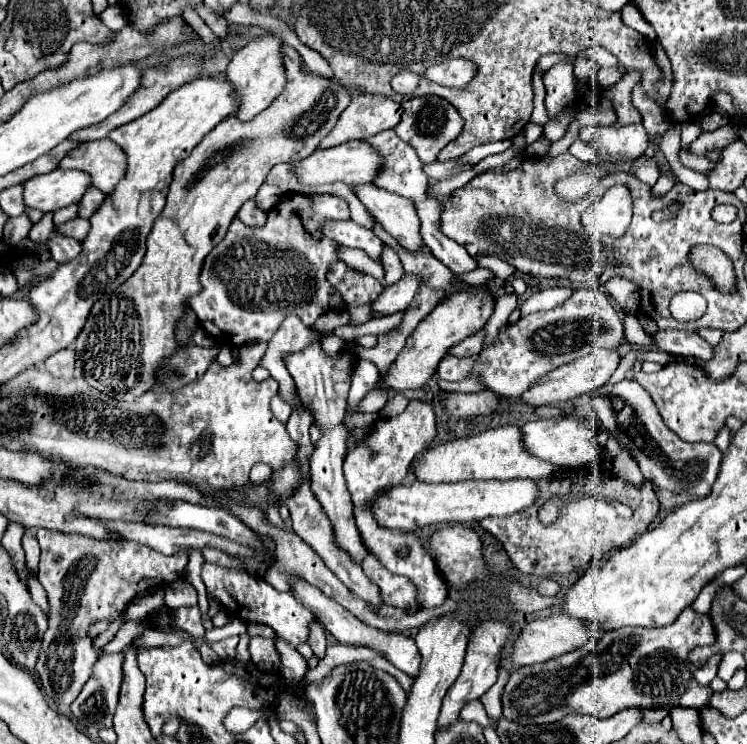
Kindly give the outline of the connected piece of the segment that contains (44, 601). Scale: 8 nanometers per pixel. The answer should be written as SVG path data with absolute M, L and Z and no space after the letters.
M28 575L28 589L30 589L32 599L36 599L36 601L38 601L38 605L40 605L40 609L48 615L48 611L50 611L50 605L48 605L48 595L46 595L44 587L42 587L38 581L34 581L34 577L30 577L30 575Z

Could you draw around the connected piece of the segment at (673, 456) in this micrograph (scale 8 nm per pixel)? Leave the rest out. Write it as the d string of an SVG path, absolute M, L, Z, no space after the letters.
M622 379L622 381L614 383L614 385L606 383L600 389L588 393L588 397L590 397L590 403L592 403L602 427L608 431L608 435L614 437L624 449L628 449L630 455L634 455L642 475L652 483L652 487L656 491L656 497L662 503L664 509L676 509L682 503L688 503L692 499L698 499L698 497L706 495L702 483L710 483L710 489L712 489L712 483L716 481L718 471L720 471L720 463L722 463L722 453L718 451L718 447L714 443L688 443L688 441L682 441L680 437L676 437L662 423L662 417L656 411L654 401L650 399L650 395L642 389L642 385L638 381Z

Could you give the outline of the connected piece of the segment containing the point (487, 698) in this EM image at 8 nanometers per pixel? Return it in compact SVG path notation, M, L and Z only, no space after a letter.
M499 667L498 671L500 675L497 682L480 698L489 718L493 721L503 717L501 695L510 677L510 673L503 667Z

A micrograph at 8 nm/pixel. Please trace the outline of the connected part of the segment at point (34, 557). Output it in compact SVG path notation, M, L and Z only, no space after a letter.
M24 535L22 539L22 547L24 547L26 563L30 571L36 575L38 573L38 563L40 561L40 547L34 535Z

